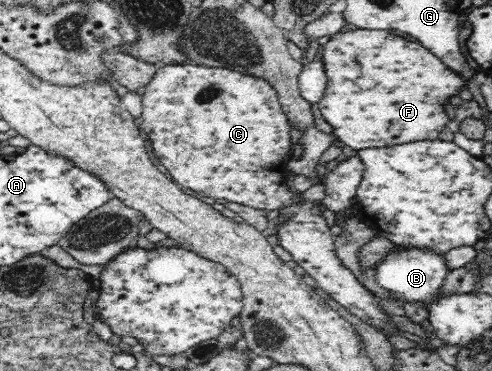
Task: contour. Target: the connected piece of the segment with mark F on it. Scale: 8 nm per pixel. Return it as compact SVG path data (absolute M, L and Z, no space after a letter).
M356 29L331 35L324 44L321 59L327 84L318 102L319 112L333 127L334 138L357 151L438 138L439 132L450 122L443 104L467 87L467 80L421 43L387 30Z

